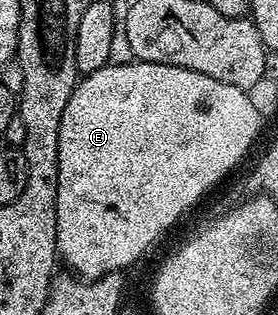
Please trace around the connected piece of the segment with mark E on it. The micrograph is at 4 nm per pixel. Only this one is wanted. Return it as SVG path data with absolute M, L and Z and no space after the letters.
M130 61L97 69L92 75L84 75L78 80L65 105L65 113L61 117L61 133L59 134L59 172L57 173L57 245L58 258L72 267L80 280L94 281L103 275L122 272L122 267L131 267L214 183L219 183L243 158L247 150L255 143L259 135L261 116L253 109L246 90L242 87L225 85L225 81L213 81L213 77L205 77L205 73L190 71L184 67L174 67L164 63L144 63Z

